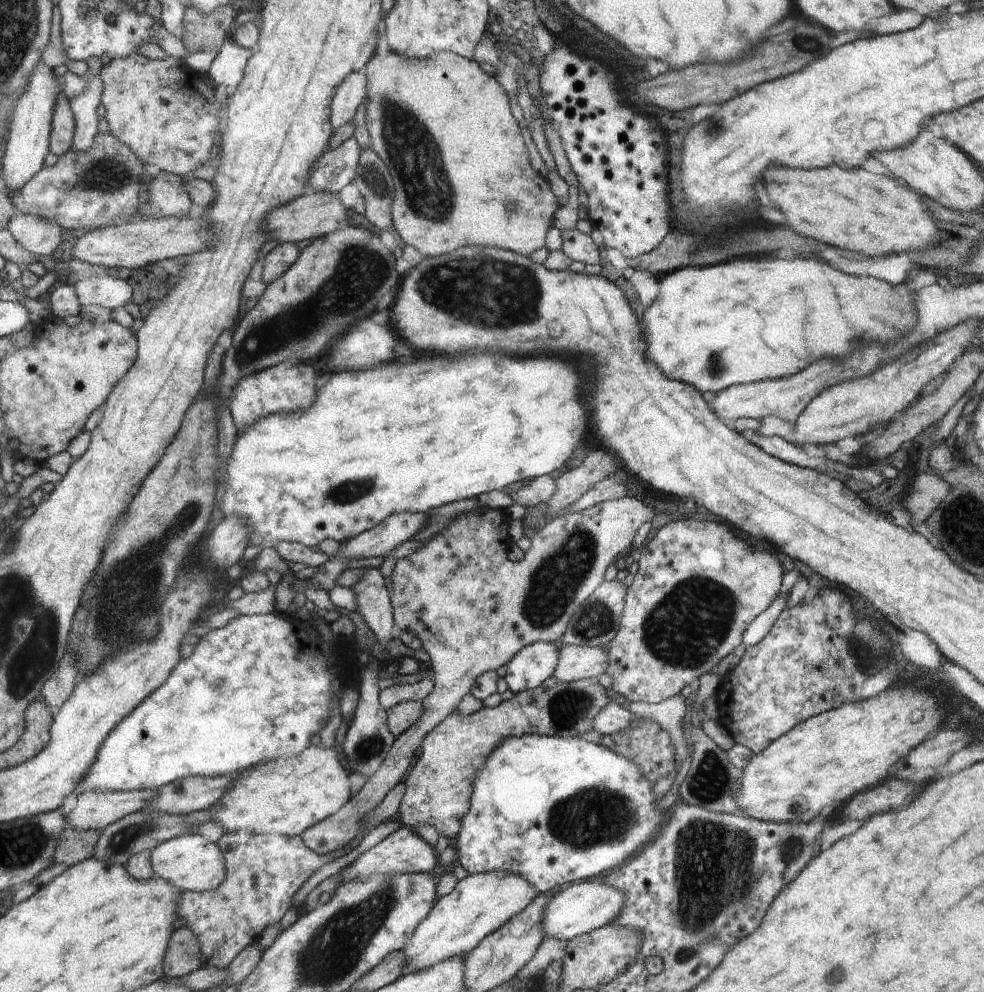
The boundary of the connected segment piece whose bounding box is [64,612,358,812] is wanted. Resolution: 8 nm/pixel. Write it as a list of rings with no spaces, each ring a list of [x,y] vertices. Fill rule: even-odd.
[[[270,612],[270,614],[263,615],[240,615],[225,627],[213,629],[196,645],[191,657],[180,661],[179,666],[172,673],[171,679],[162,688],[159,688],[154,695],[150,696],[146,702],[140,704],[123,723],[119,724],[115,732],[108,736],[96,764],[92,766],[92,770],[88,772],[84,782],[66,800],[64,809],[67,812],[68,810],[74,810],[74,807],[78,804],[79,796],[86,790],[100,790],[100,792],[158,790],[175,783],[176,780],[187,779],[192,776],[212,778],[214,776],[230,776],[234,772],[240,772],[244,768],[253,767],[264,761],[286,760],[286,758],[299,756],[300,752],[303,752],[312,744],[317,744],[320,741],[320,736],[324,736],[324,728],[328,728],[328,724],[332,724],[332,720],[336,720],[336,712],[341,711],[340,704],[342,704],[344,692],[350,690],[350,696],[352,696],[352,688],[358,682],[352,679],[348,680],[348,668],[339,668],[338,664],[340,664],[340,648],[336,648],[336,644],[332,644],[332,640],[328,640],[328,628],[324,628],[324,624],[311,621],[303,622],[294,617]]]

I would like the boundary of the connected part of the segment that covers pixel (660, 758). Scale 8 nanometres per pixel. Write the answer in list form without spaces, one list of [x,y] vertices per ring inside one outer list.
[[[642,718],[634,720],[630,724],[630,728],[624,732],[603,735],[599,744],[610,748],[612,752],[618,752],[620,755],[630,758],[634,764],[640,764],[640,772],[644,772],[644,778],[654,785],[660,778],[666,778],[666,776],[674,774],[674,770],[676,770],[674,768],[676,766],[676,752],[674,752],[672,738],[666,730],[662,730],[658,721]]]

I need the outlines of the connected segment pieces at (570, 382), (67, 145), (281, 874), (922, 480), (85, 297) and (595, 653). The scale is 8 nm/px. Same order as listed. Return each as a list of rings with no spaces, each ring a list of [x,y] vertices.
[[[498,351],[494,354],[496,354],[496,366],[494,366],[492,354],[478,352],[476,358],[460,356],[452,360],[452,358],[442,358],[442,354],[433,354],[432,356],[438,356],[438,358],[426,358],[414,364],[386,364],[386,366],[382,364],[382,366],[376,366],[374,370],[364,370],[364,372],[332,372],[326,386],[320,388],[320,396],[316,398],[316,404],[312,404],[312,408],[302,410],[302,412],[300,410],[282,412],[282,414],[272,414],[268,418],[261,418],[256,424],[248,426],[242,434],[238,435],[229,458],[228,478],[219,480],[228,488],[227,497],[219,501],[224,517],[238,516],[246,522],[246,526],[252,528],[250,542],[253,545],[253,552],[260,551],[262,548],[276,548],[280,542],[298,542],[314,548],[328,538],[336,540],[343,546],[355,536],[376,527],[392,514],[398,514],[398,512],[431,513],[434,508],[444,508],[444,505],[452,504],[456,500],[478,497],[490,490],[502,491],[514,482],[552,474],[554,470],[562,468],[566,460],[572,456],[586,428],[586,412],[580,400],[576,400],[576,388],[580,384],[580,378],[568,366],[572,362],[564,358],[558,360],[560,356],[557,355],[540,354],[540,356],[525,358],[512,358],[508,355],[506,358],[506,356],[500,356]]]
[[[62,91],[56,106],[55,126],[51,136],[52,153],[61,157],[73,149],[77,126],[77,116],[71,106],[71,100],[66,96],[66,92]]]
[[[226,832],[219,840],[221,848],[226,852],[228,860],[228,878],[218,890],[212,892],[184,891],[182,904],[180,904],[180,917],[186,918],[187,926],[192,928],[200,938],[202,952],[204,952],[205,966],[218,966],[228,968],[235,956],[240,954],[250,943],[278,924],[286,912],[291,912],[292,896],[316,870],[324,864],[347,854],[362,840],[363,835],[351,840],[343,849],[335,850],[330,854],[320,856],[308,848],[301,837],[290,837],[270,834],[248,834],[248,832]]]
[[[928,470],[919,471],[918,481],[913,483],[914,490],[908,496],[908,512],[916,528],[922,528],[925,520],[938,508],[948,494],[950,486],[946,480],[933,475]]]
[[[115,275],[85,278],[75,285],[82,306],[97,304],[115,311],[132,303],[134,298],[134,286]]]
[[[562,645],[559,656],[553,677],[560,682],[572,682],[578,678],[596,679],[596,674],[604,674],[606,670],[606,654],[598,647]]]

